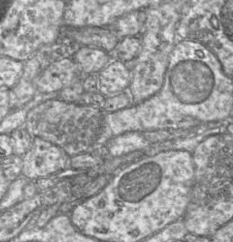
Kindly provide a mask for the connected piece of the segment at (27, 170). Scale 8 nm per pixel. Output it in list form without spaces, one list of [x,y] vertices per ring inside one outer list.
[[[33,137],[30,149],[22,156],[22,175],[29,180],[48,177],[69,166],[71,157],[59,146]]]

